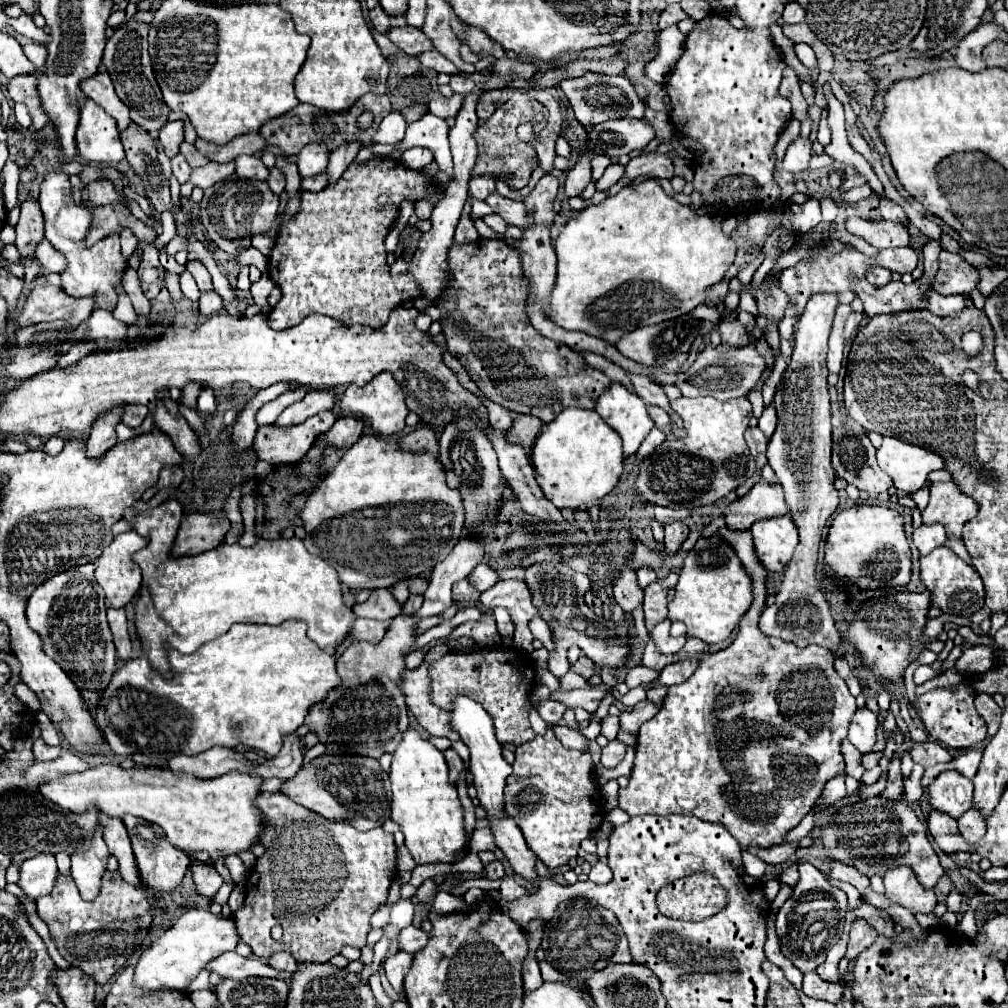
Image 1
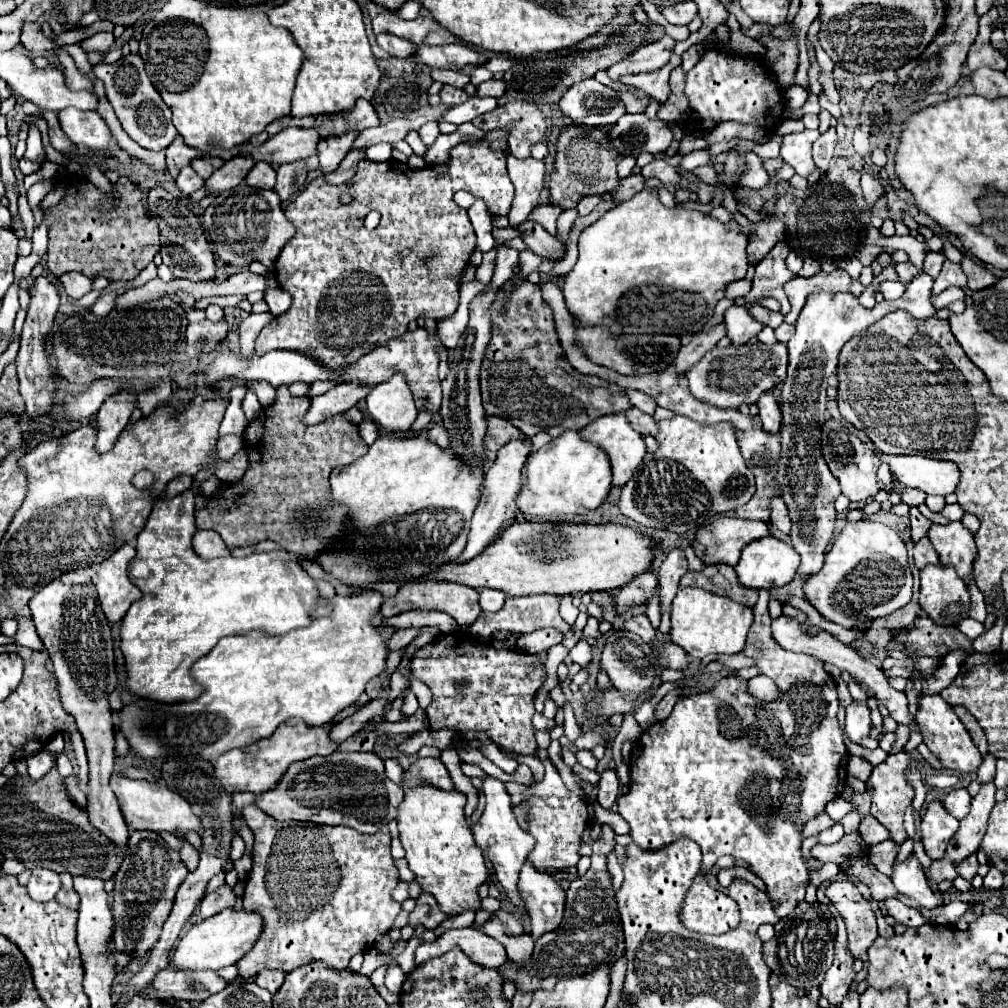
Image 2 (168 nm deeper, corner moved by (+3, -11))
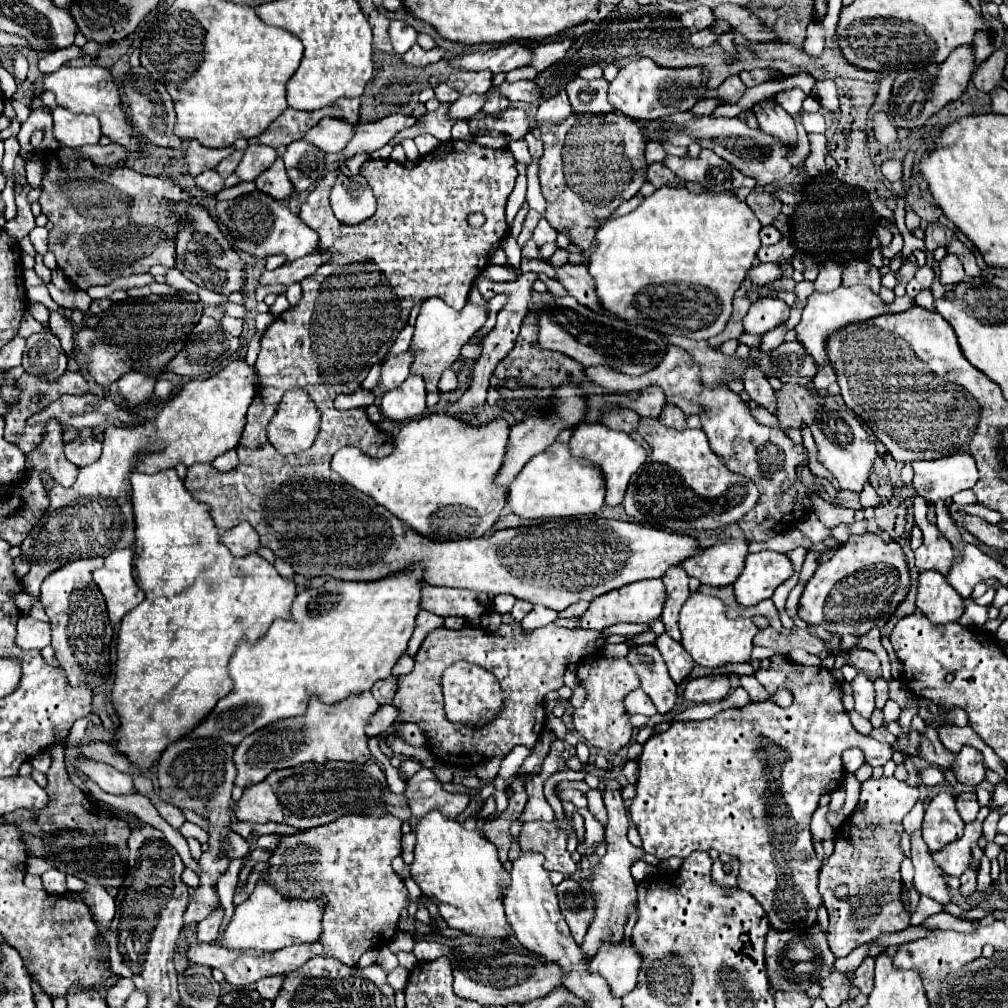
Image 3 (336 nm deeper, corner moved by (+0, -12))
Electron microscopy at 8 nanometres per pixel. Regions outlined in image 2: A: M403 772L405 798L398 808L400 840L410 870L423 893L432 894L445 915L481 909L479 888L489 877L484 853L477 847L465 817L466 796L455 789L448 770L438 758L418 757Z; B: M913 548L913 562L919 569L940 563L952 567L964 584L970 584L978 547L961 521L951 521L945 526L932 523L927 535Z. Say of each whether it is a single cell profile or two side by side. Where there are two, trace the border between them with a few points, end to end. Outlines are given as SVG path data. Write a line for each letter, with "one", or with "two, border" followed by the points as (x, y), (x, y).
A: two, border (403, 781), (410, 787), (416, 783), (426, 783), (443, 790), (454, 789)
B: two, border (928, 535), (935, 549), (939, 562)

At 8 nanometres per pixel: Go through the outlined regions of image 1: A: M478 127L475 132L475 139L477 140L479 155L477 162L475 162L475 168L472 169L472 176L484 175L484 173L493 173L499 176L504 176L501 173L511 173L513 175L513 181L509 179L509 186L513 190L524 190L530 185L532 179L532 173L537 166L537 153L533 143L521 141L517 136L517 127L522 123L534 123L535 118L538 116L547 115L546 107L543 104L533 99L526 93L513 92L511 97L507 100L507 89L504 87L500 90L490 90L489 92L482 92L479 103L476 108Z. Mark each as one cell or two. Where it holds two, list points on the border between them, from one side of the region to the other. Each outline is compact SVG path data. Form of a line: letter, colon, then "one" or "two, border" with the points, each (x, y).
A: two, border (507, 100), (486, 121), (478, 122)

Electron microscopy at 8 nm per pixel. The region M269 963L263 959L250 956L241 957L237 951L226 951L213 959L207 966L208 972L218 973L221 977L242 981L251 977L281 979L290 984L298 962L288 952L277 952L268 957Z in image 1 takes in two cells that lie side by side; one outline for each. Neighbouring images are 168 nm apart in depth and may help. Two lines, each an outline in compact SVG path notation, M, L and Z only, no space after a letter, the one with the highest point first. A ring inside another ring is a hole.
M226 951L219 957L213 959L207 966L208 972L218 973L221 977L242 981L251 977L264 977L272 979L281 979L290 984L293 978L292 971L277 970L263 959L250 956L241 957L237 951Z
M277 952L271 957L268 957L271 967L274 967L277 970L283 971L292 971L295 972L298 968L298 962L295 960L293 955L288 952Z

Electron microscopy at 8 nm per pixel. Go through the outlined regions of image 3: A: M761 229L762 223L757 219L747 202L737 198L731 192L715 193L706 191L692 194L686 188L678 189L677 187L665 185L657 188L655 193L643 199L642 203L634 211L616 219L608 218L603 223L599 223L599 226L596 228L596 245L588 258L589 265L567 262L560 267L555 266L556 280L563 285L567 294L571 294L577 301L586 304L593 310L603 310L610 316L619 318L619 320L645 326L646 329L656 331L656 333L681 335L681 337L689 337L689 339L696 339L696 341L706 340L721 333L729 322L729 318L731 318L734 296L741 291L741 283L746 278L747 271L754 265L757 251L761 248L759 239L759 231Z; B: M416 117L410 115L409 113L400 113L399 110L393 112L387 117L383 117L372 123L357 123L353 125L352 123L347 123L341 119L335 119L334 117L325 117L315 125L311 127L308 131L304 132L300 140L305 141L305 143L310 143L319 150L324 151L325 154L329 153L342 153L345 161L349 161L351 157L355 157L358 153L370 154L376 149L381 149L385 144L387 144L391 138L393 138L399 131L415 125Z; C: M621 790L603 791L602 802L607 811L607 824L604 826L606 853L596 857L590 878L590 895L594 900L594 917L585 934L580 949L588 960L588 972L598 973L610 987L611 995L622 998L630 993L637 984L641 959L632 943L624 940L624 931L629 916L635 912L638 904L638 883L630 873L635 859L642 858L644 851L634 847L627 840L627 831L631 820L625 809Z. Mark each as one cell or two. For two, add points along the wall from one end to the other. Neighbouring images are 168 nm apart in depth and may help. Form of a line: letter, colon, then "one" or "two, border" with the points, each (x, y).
A: two, border (588, 265), (588, 274), (593, 281), (594, 293), (602, 309)
B: two, border (354, 125), (353, 133), (341, 151)
C: two, border (623, 940), (619, 943), (606, 941), (588, 960)

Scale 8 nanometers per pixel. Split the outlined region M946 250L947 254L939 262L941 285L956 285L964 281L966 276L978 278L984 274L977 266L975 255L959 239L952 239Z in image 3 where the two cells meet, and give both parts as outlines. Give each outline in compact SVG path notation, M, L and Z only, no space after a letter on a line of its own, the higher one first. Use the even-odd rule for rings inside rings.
M952 239L946 250L949 253L954 253L961 260L966 276L978 278L984 274L984 271L977 266L975 255L959 239Z
M949 253L939 262L939 281L941 285L956 285L964 281L966 274L964 272L961 260L954 253Z

